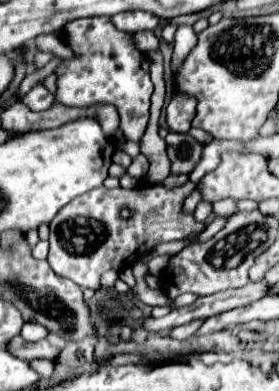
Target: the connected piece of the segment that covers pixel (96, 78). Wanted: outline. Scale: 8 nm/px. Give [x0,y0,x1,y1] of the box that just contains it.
[56,17,152,143]

